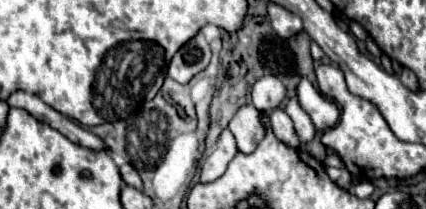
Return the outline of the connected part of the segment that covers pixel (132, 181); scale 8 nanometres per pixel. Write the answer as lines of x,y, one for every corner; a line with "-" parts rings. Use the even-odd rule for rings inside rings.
128,163
122,165
120,167
120,173
122,173
122,179
124,179
126,185
132,185
136,189
142,189
142,179
138,177
138,173
136,173
136,169
132,165
128,165

